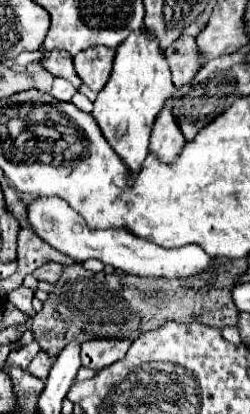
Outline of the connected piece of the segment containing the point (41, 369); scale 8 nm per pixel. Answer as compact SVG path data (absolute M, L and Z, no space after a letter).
M39 352L39 354L37 354L33 360L31 360L29 372L31 372L33 376L37 376L37 378L45 380L45 378L47 378L47 374L49 374L51 364L53 364L53 360L51 360L51 358L49 358L45 352Z

